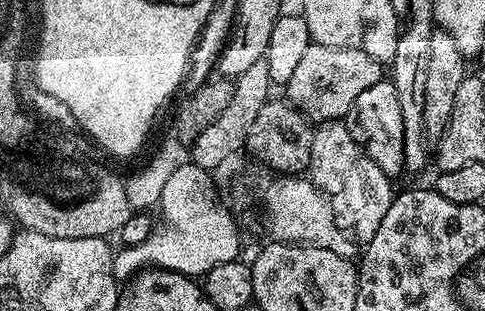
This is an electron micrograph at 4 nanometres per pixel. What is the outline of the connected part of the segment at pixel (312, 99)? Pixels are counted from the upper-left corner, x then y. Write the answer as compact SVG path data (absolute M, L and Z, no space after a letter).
M310 41L303 61L295 68L295 76L291 76L289 83L284 86L283 94L289 105L300 110L310 123L336 122L348 115L355 100L359 100L359 95L367 92L371 84L383 81L381 70L382 63L367 56L367 52L359 52L355 48L324 46Z

